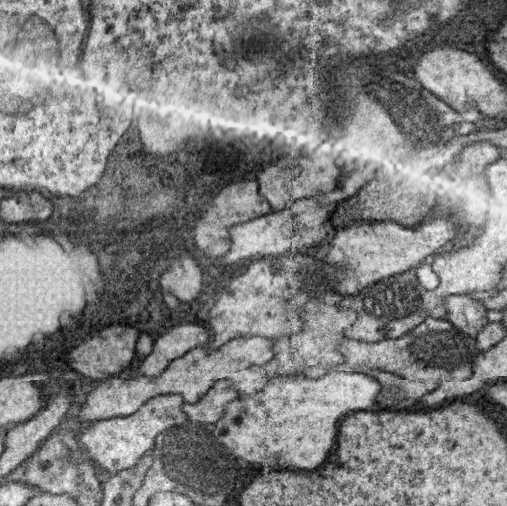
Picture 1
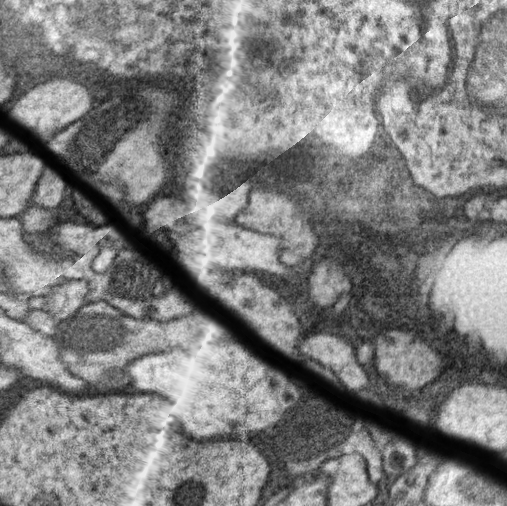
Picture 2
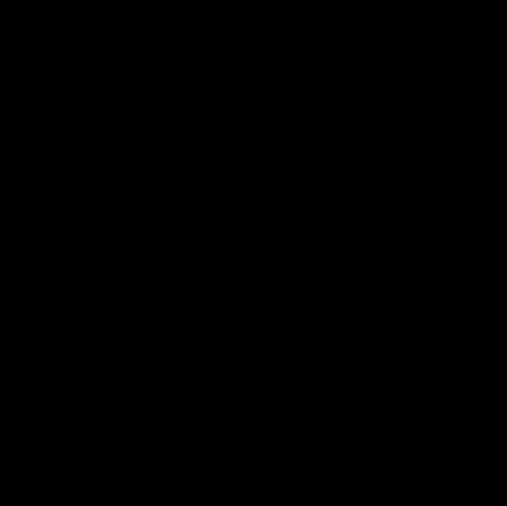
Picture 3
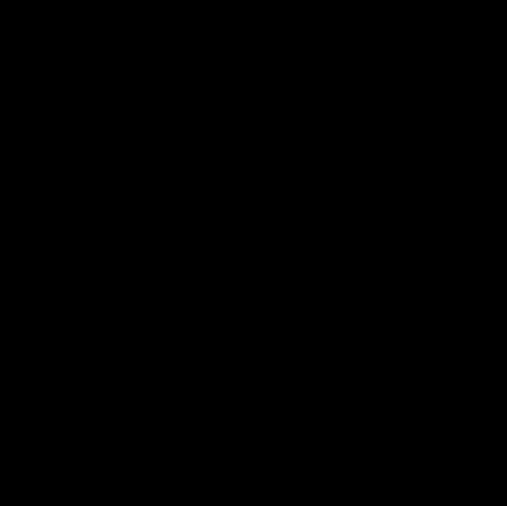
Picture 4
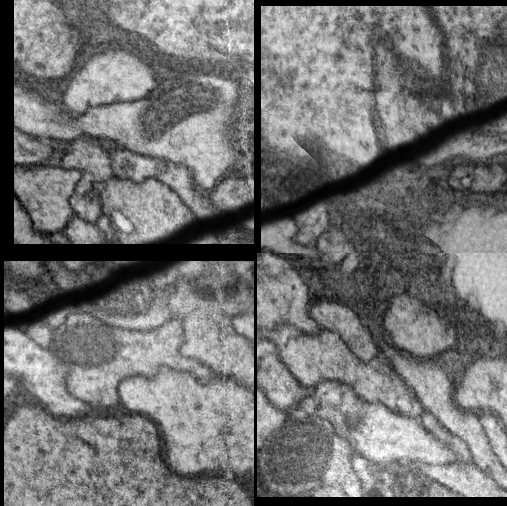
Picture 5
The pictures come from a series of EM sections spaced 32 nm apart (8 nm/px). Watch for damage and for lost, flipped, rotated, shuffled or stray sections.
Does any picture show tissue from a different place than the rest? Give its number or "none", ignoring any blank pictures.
none

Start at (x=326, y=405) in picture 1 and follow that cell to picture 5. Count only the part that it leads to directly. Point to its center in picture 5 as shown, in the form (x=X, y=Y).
(x=224, y=427)

